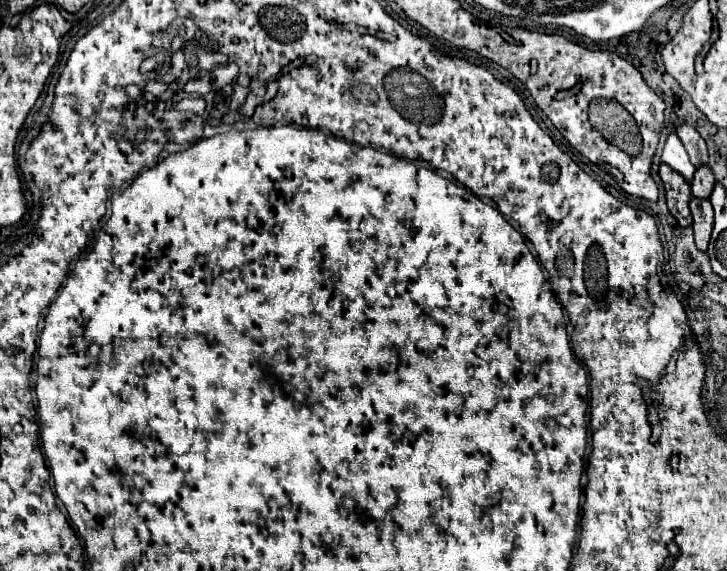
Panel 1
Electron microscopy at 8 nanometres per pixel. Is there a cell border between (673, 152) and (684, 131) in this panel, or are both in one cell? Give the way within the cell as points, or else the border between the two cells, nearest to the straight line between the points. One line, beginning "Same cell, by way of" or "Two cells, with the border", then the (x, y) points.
Two cells, with the border (676, 133), (696, 169)

